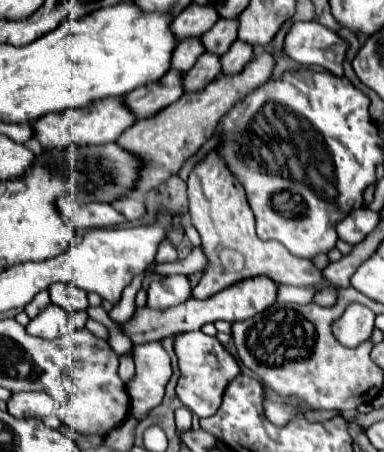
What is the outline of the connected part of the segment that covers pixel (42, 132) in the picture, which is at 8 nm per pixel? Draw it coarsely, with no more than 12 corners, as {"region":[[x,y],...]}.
{"region":[[118,100],[32,124],[42,150],[114,142],[134,116]]}

